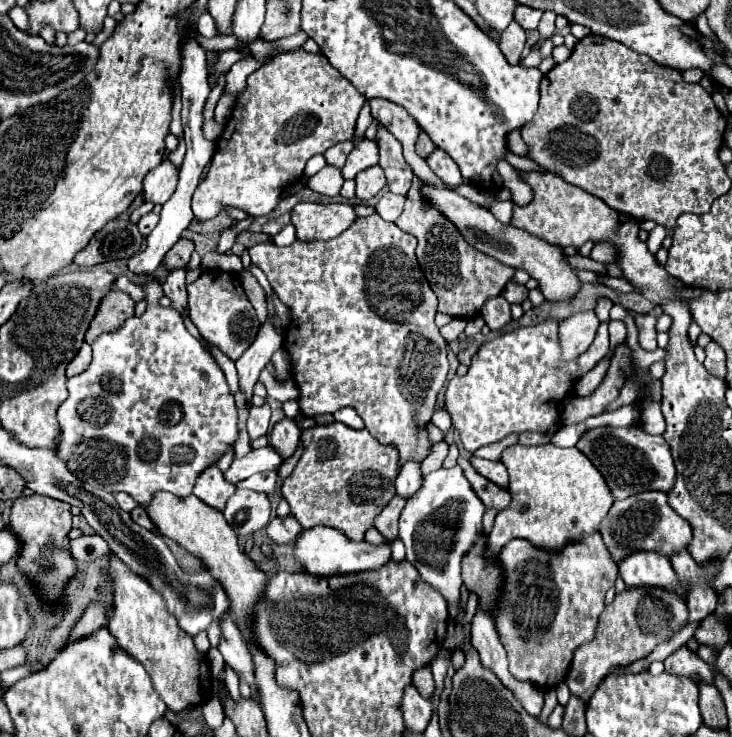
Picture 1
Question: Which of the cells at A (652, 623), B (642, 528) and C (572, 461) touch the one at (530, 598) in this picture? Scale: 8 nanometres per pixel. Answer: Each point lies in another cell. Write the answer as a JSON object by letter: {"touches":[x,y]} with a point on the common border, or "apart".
{"A":{"touches":[585,643]},"B":{"touches":[606,549]},"C":{"touches":[543,549]}}

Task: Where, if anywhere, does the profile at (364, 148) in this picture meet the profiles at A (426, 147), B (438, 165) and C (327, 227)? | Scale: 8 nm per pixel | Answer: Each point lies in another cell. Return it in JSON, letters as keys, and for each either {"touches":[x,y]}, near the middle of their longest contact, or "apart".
{"A":"apart","B":"apart","C":"apart"}

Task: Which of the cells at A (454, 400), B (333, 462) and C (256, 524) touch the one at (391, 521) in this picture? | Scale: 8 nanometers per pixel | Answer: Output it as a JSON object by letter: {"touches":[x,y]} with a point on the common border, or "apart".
{"A":"apart","B":{"touches":[381,510]},"C":"apart"}

